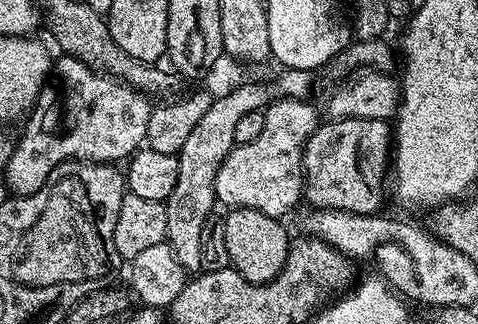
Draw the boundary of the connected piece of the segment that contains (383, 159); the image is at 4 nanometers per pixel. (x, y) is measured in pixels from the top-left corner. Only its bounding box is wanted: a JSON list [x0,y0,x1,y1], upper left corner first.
[302,118,392,216]

